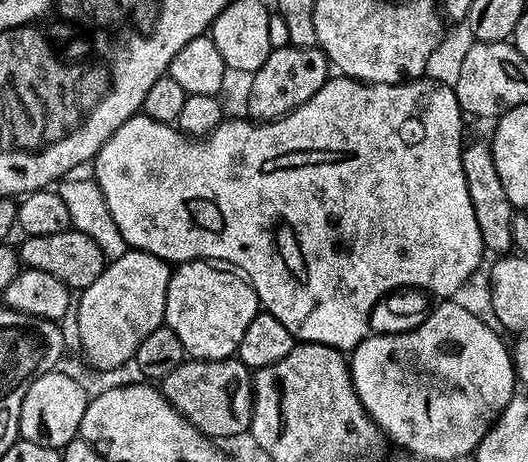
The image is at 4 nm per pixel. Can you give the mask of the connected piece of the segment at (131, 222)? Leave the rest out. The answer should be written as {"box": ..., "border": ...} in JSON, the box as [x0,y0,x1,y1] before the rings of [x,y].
{"box":[93,77,485,353],"border":[[[331,77],[316,95],[309,97],[309,101],[281,119],[252,121],[247,117],[227,117],[205,137],[185,135],[178,126],[153,121],[142,113],[133,115],[95,154],[93,178],[99,184],[101,193],[105,193],[109,213],[113,213],[113,221],[117,221],[117,229],[121,229],[121,237],[125,237],[128,248],[148,251],[150,255],[165,259],[171,265],[192,261],[218,261],[230,265],[250,283],[259,299],[260,308],[266,314],[277,317],[277,321],[289,329],[296,341],[320,343],[350,353],[362,339],[367,338],[371,331],[371,310],[383,296],[396,288],[418,288],[432,296],[443,295],[439,297],[458,296],[455,294],[466,285],[467,278],[478,269],[479,262],[485,256],[481,229],[477,229],[473,201],[469,201],[469,189],[465,185],[465,116],[459,108],[454,86],[450,82],[438,83],[431,78],[420,77],[405,83],[360,83],[358,79]]]}

